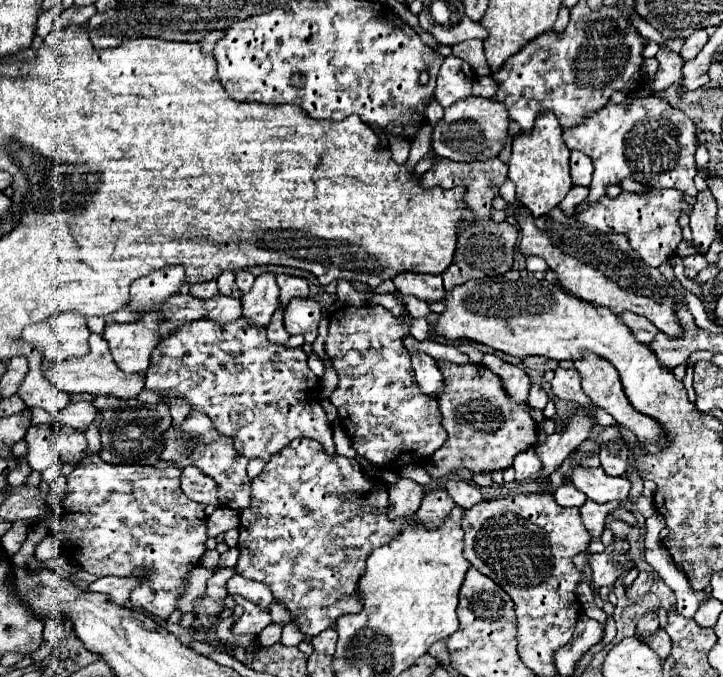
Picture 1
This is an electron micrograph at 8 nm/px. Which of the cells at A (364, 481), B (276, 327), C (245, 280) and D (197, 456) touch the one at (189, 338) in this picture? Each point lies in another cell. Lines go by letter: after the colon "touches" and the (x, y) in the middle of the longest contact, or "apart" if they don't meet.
A: touches (303, 437)
B: touches (272, 340)
C: apart
D: touches (221, 433)

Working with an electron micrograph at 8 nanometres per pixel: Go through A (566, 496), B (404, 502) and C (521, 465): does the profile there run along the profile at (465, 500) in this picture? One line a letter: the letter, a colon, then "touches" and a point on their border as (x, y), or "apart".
A: apart
B: apart
C: apart

